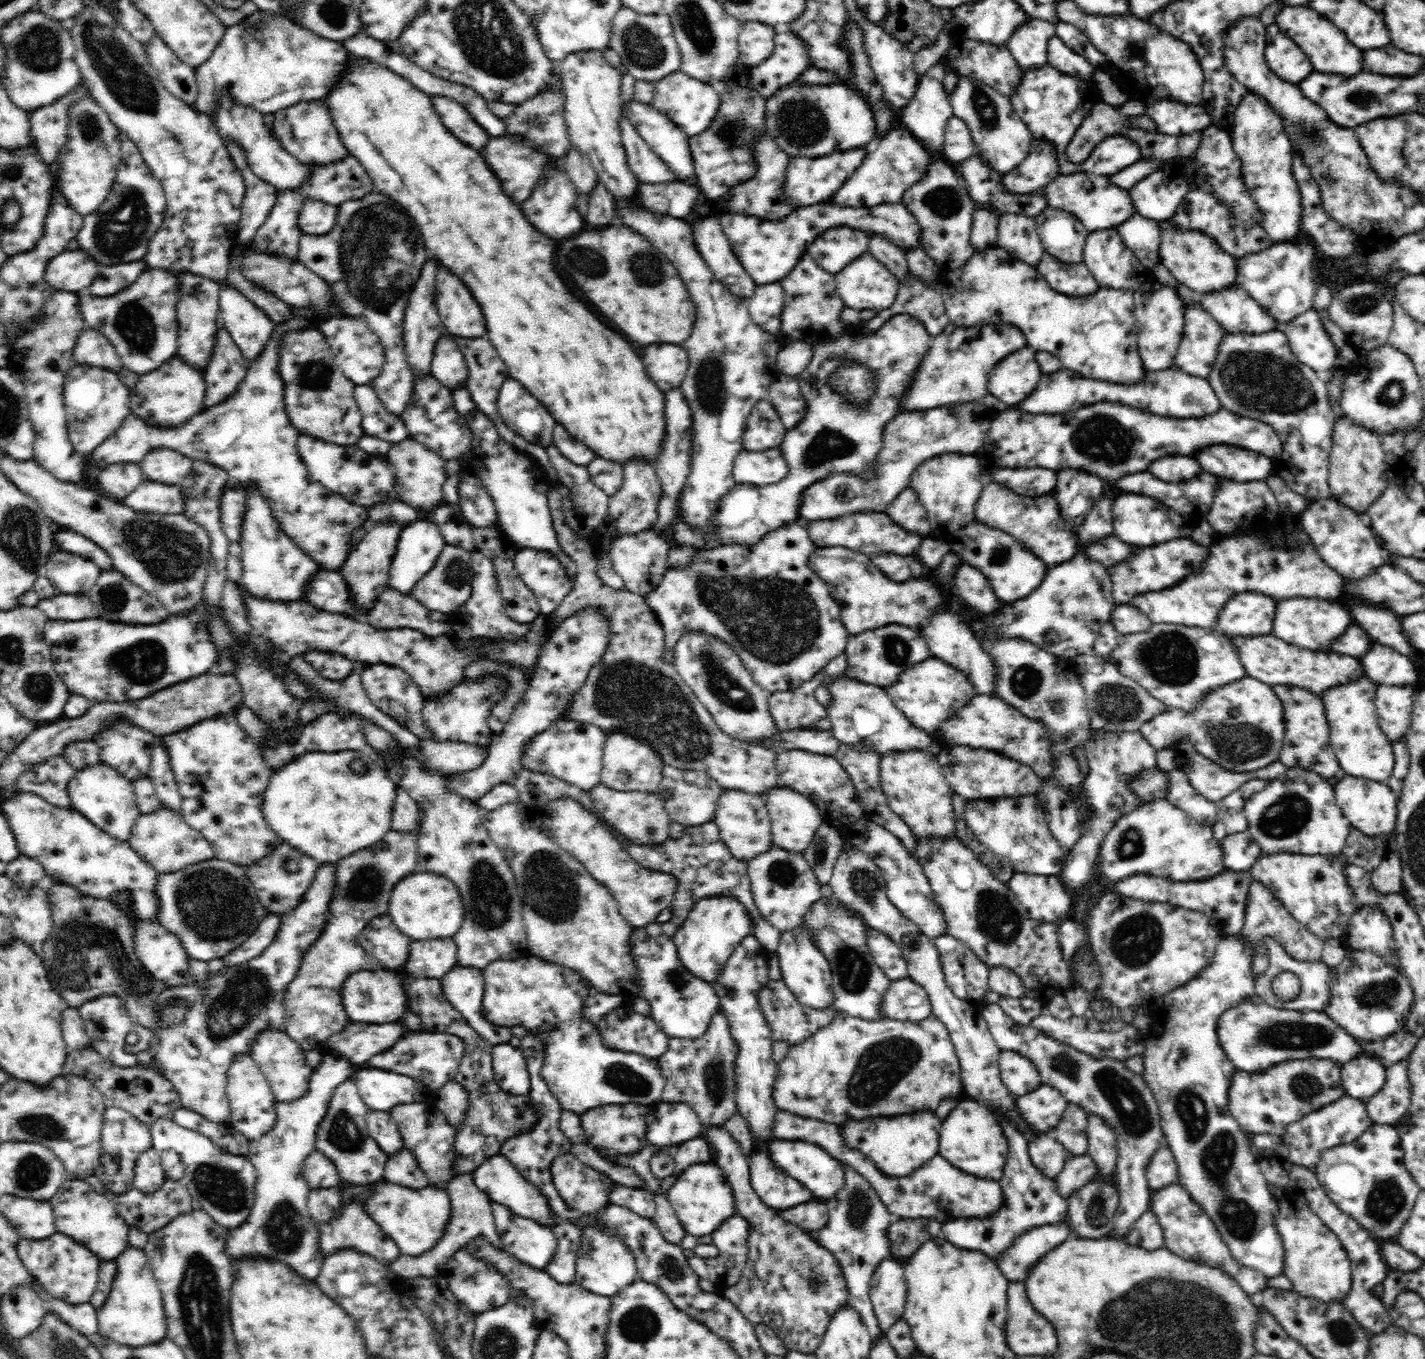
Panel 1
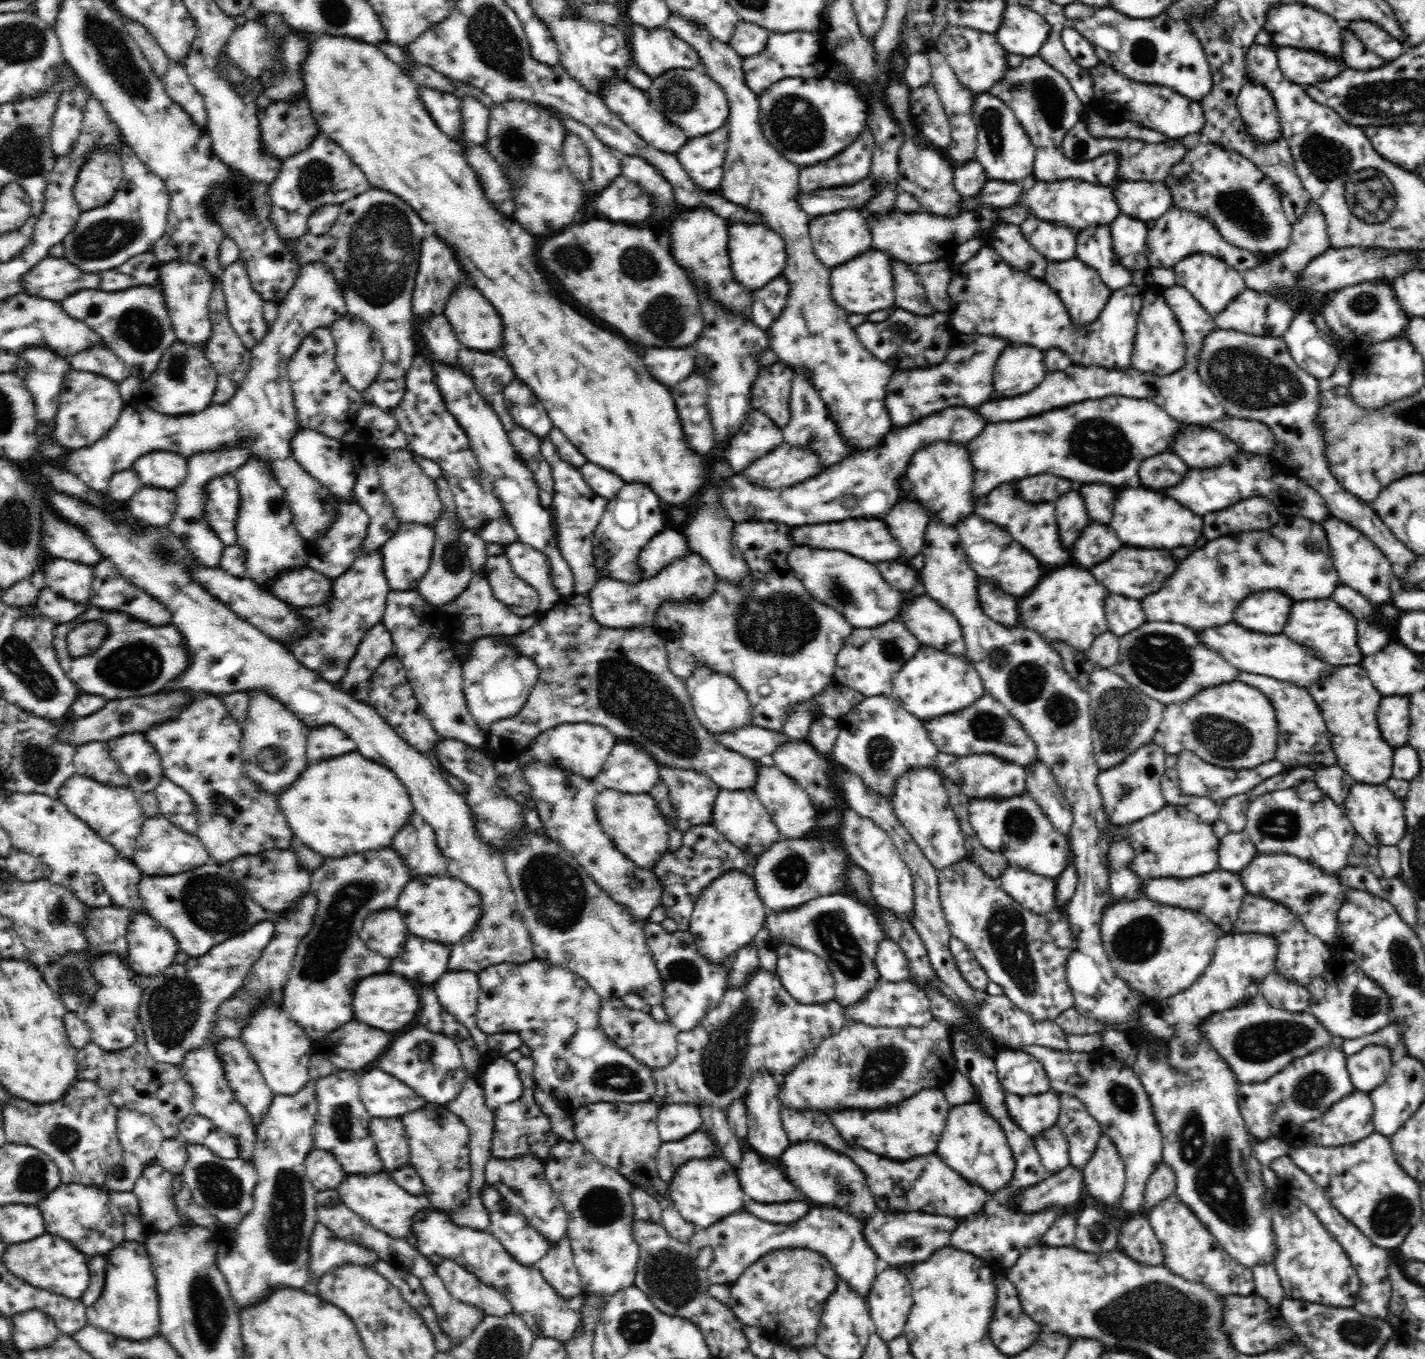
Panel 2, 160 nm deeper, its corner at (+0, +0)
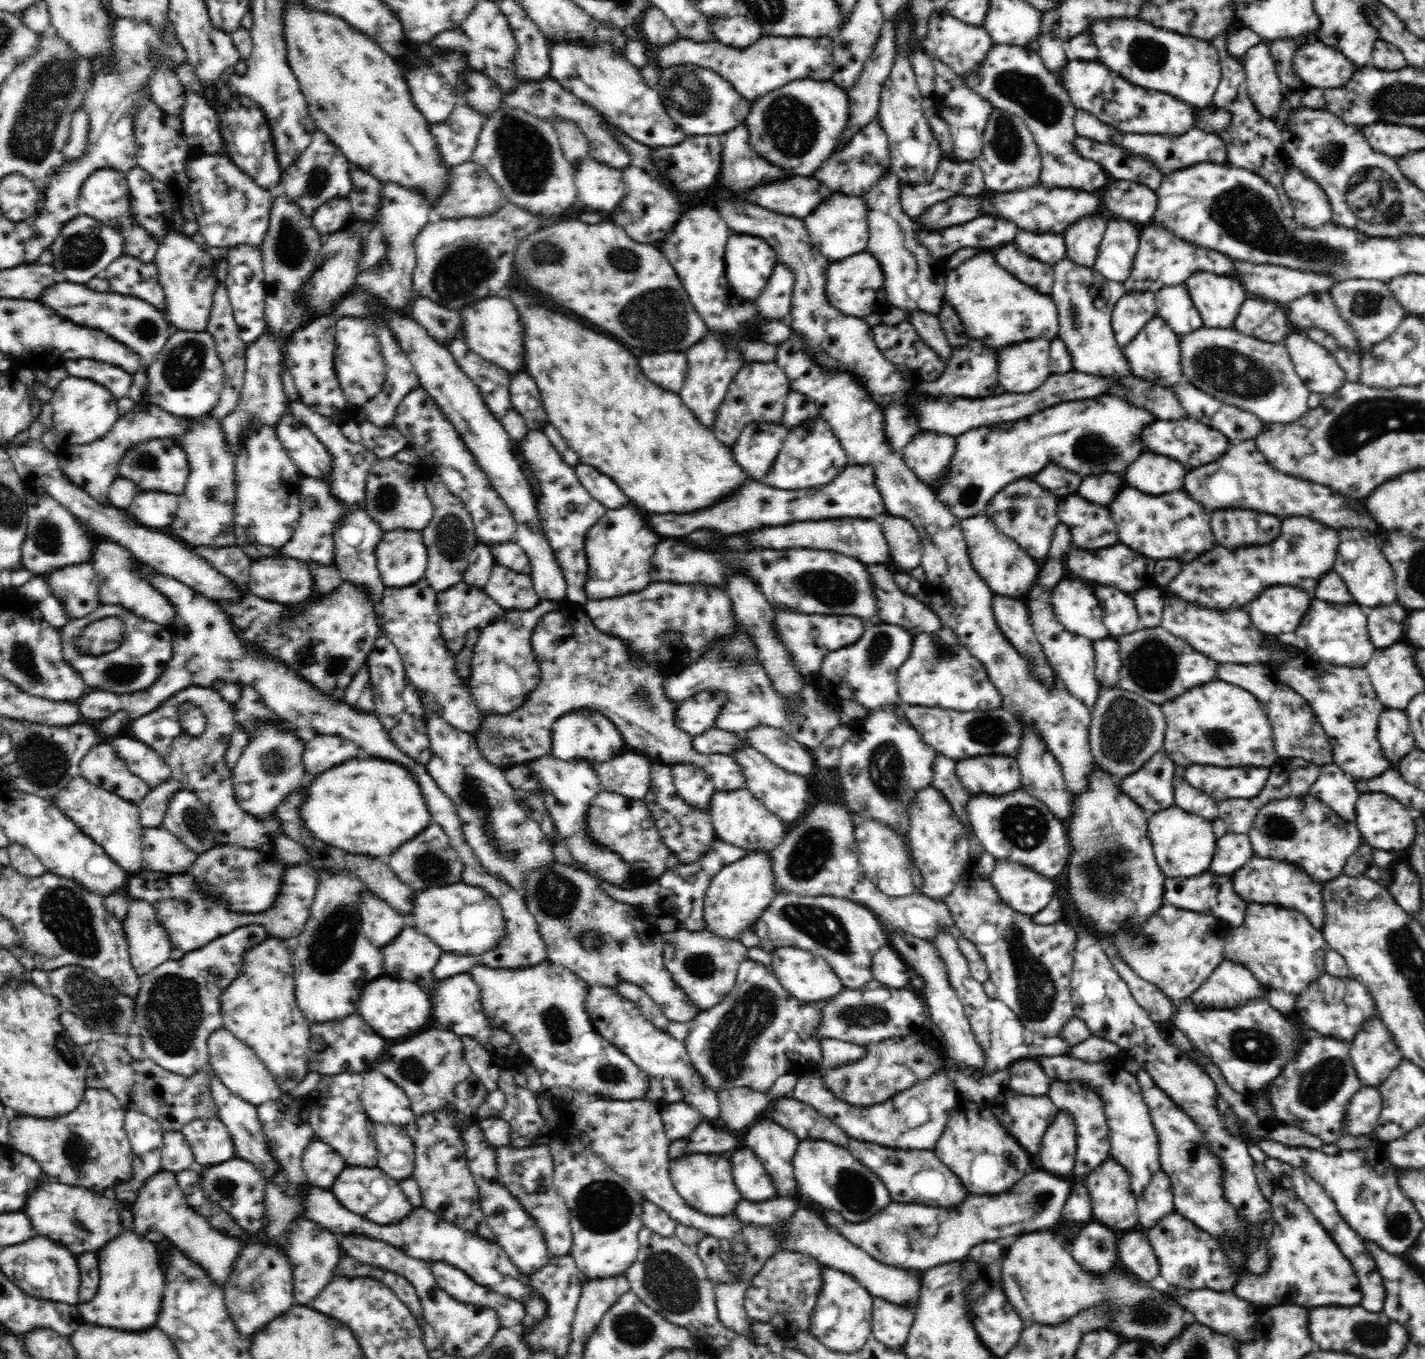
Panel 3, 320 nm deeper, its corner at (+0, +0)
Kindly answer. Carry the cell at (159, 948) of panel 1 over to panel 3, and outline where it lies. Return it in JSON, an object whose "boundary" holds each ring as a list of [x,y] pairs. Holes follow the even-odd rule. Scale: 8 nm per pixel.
{"boundary":[[[133,899],[123,921],[131,966],[141,977],[170,960],[174,946],[162,927],[155,908]]]}

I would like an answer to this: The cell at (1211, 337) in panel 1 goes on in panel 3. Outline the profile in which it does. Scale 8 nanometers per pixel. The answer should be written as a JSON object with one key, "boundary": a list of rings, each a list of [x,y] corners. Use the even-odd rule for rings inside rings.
{"boundary":[[[1184,285],[1167,286],[1155,292],[1157,314],[1176,334],[1184,335],[1203,327],[1202,317]]]}

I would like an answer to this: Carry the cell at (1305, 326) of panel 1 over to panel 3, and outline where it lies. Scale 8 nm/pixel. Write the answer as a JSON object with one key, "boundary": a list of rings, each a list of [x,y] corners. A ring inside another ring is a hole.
{"boundary":[[[1292,331],[1282,343],[1288,349],[1293,368],[1310,392],[1330,396],[1346,382],[1345,372],[1334,355],[1308,339],[1303,331]]]}

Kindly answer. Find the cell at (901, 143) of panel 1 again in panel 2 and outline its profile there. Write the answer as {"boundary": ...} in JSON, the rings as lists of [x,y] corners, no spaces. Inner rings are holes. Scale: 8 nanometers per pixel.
{"boundary":[[[868,176],[852,186],[816,188],[806,192],[800,190],[796,194],[796,201],[798,207],[812,218],[852,206],[862,209],[868,198],[872,198],[872,194],[876,194],[876,191],[872,185],[872,177]]]}

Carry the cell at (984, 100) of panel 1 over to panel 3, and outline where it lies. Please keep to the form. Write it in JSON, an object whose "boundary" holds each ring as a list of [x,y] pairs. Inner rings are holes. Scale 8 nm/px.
{"boundary":[[[995,108],[989,116],[982,138],[984,146],[980,156],[972,160],[983,172],[987,191],[1010,192],[1038,186],[1042,163],[1038,145],[1025,120],[1006,110]]]}

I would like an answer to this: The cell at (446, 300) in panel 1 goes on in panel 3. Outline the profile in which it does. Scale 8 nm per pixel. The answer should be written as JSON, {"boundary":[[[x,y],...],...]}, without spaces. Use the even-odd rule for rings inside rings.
{"boundary":[[[483,298],[475,305],[461,309],[463,333],[468,346],[485,361],[515,374],[524,370],[524,326],[510,300]]]}

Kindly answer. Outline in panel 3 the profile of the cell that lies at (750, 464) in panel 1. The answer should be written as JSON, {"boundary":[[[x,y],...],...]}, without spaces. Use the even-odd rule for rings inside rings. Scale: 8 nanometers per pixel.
{"boundary":[[[818,413],[814,420],[790,428],[771,472],[761,479],[761,483],[780,490],[820,489],[828,486],[847,466],[846,451],[828,421]]]}

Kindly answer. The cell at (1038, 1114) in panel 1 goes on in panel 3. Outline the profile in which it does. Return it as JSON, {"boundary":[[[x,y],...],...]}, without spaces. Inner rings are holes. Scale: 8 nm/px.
{"boundary":[[[1010,1088],[990,1106],[1002,1126],[1030,1154],[1040,1150],[1041,1138],[1059,1112],[1048,1095],[1026,1096]]]}

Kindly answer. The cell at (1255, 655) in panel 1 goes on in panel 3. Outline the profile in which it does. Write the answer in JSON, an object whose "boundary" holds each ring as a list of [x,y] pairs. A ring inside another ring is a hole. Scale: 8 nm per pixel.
{"boundary":[[[1165,594],[1163,603],[1160,626],[1192,645],[1192,648],[1198,652],[1206,654],[1213,661],[1232,662],[1232,664],[1260,663],[1274,668],[1276,664],[1299,655],[1299,652],[1282,653],[1278,649],[1263,648],[1262,632],[1252,622],[1250,613],[1245,606],[1230,606],[1225,610],[1216,610],[1213,606],[1204,606],[1199,602],[1188,602],[1177,594]]]}

